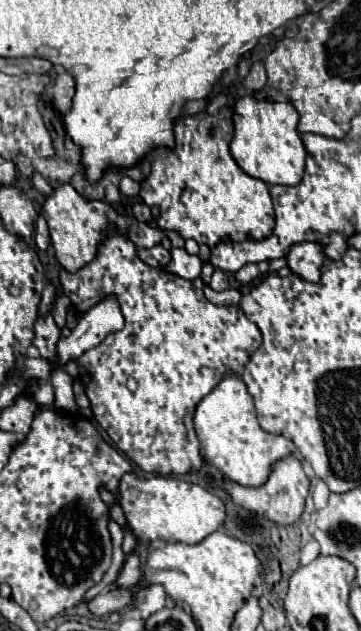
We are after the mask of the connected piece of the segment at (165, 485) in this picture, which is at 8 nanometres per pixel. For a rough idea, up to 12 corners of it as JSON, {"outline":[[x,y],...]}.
{"outline":[[171,477],[119,485],[141,541],[199,543],[225,521],[223,501]]}

